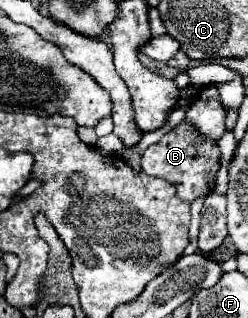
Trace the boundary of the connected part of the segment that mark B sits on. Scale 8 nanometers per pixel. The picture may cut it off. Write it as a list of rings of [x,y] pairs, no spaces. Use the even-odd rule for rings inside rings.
[[[179,123],[171,129],[159,143],[151,145],[143,157],[141,167],[147,175],[157,175],[175,185],[177,197],[181,201],[193,203],[199,197],[207,197],[215,185],[215,173],[219,169],[219,147],[215,143],[199,143],[197,145],[197,131],[189,127],[189,123]]]

